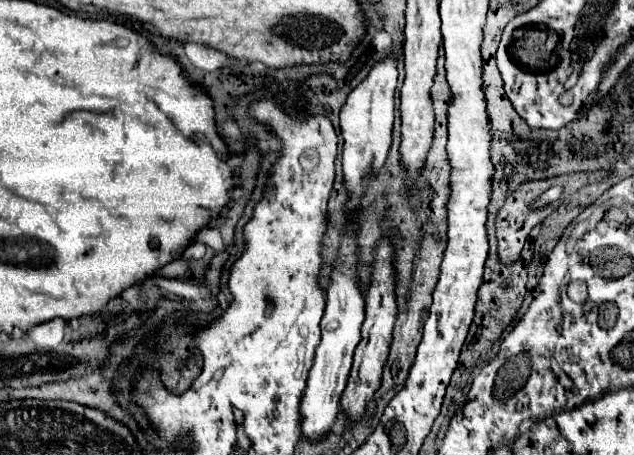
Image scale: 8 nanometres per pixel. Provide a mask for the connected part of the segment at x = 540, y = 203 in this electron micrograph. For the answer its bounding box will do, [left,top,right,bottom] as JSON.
[531,187,563,209]

